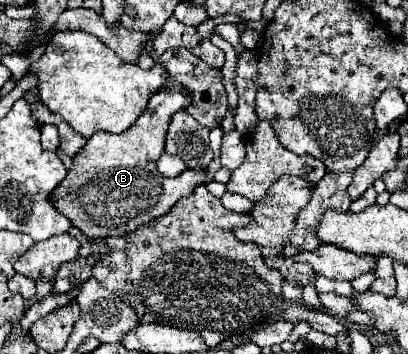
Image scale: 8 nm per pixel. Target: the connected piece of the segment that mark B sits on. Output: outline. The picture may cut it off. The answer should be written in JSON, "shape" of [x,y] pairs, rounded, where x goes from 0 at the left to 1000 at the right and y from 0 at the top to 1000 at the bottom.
{"shape":[[[436,249],[387,254],[343,333],[299,379],[235,373],[181,441],[176,475],[147,525],[123,548],[132,588],[157,605],[216,678],[309,667],[343,633],[402,610],[441,559],[466,554],[478,528],[502,520],[505,483],[461,475],[431,503],[407,503],[382,480],[382,446],[402,429],[402,390],[417,322],[451,311],[456,260]]]}

